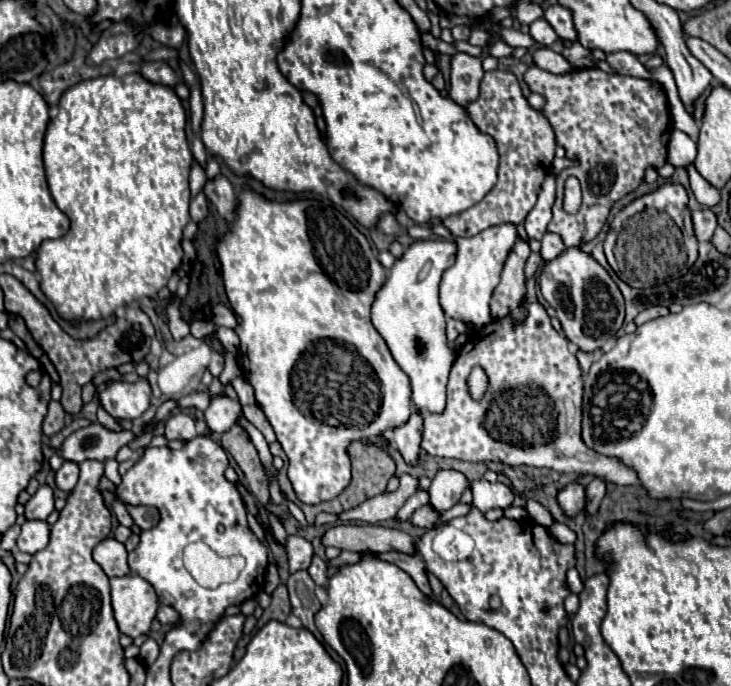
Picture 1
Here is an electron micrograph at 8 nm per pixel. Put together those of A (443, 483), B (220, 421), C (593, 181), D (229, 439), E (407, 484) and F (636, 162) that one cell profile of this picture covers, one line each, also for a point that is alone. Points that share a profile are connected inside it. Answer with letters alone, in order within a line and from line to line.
A
B
C F
D
E

